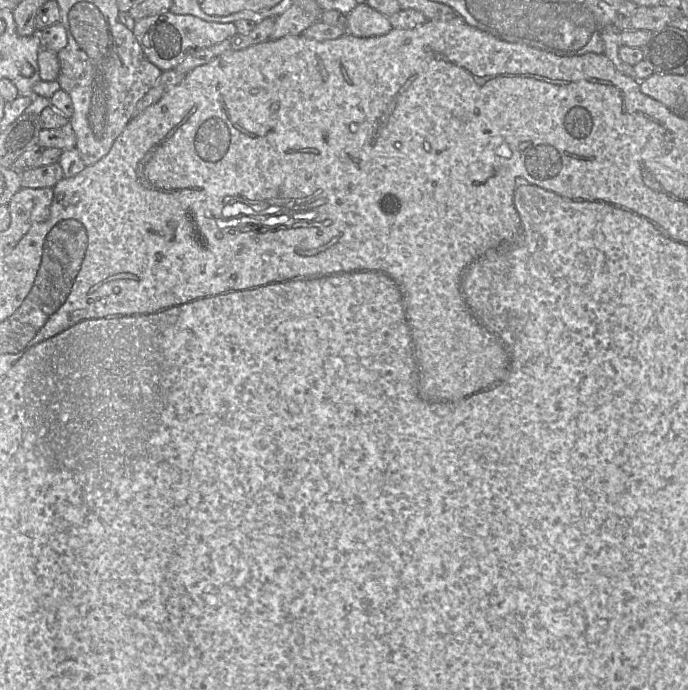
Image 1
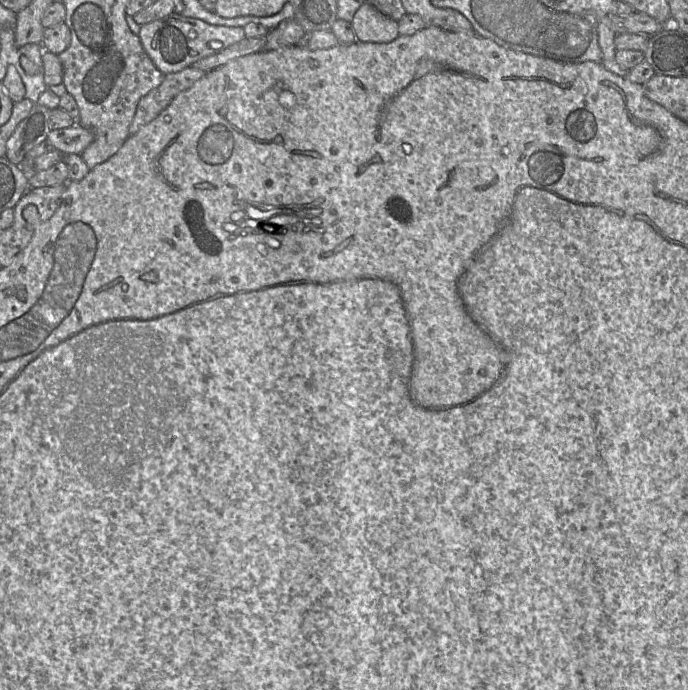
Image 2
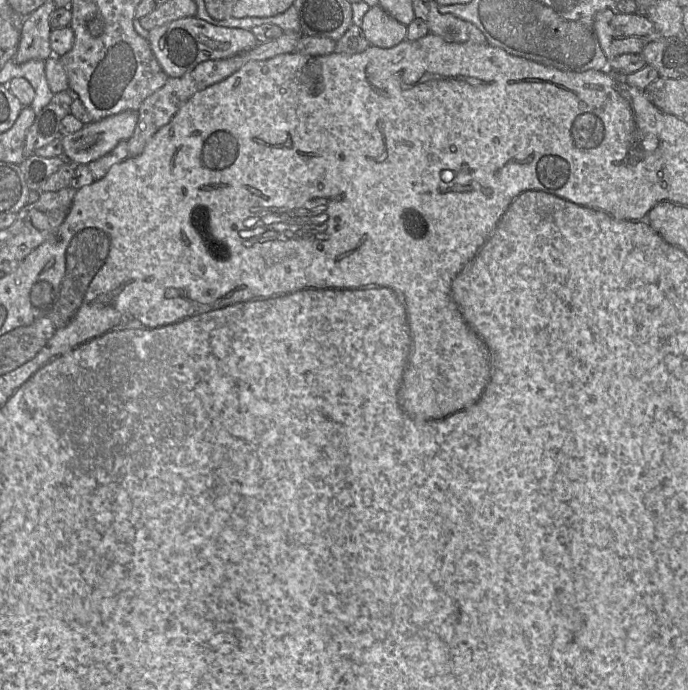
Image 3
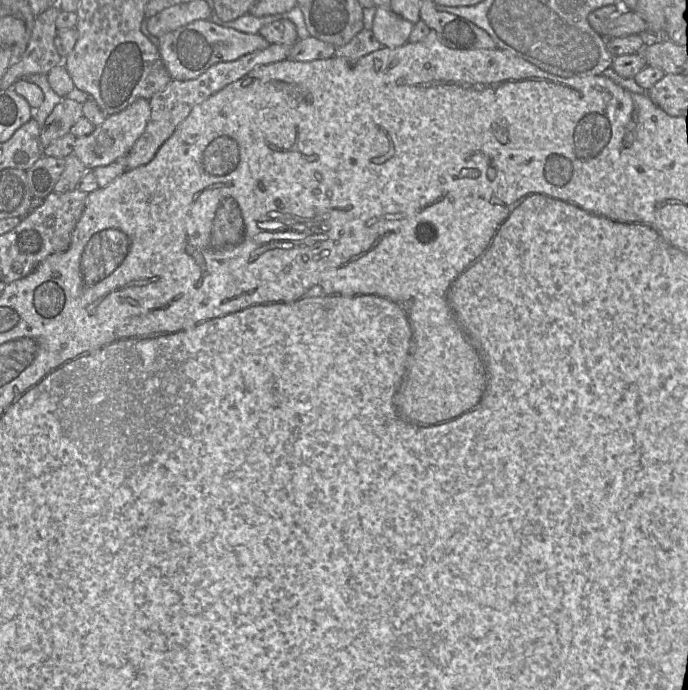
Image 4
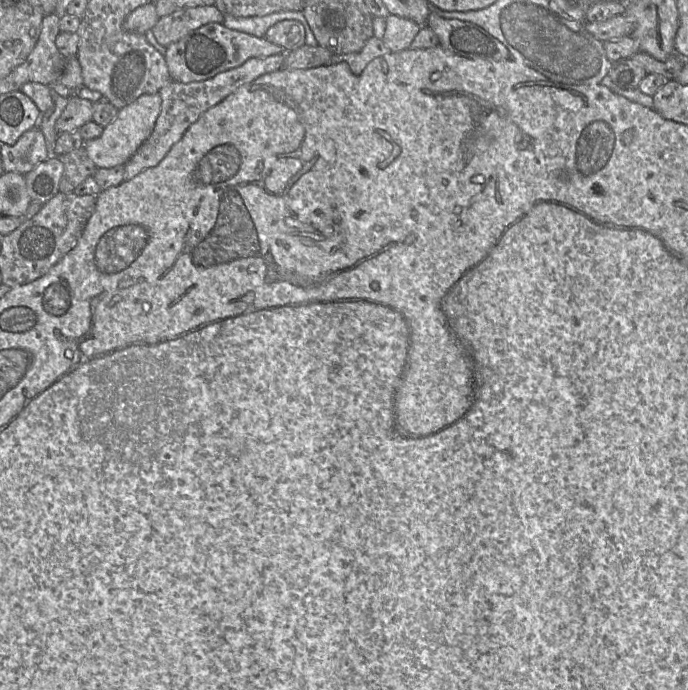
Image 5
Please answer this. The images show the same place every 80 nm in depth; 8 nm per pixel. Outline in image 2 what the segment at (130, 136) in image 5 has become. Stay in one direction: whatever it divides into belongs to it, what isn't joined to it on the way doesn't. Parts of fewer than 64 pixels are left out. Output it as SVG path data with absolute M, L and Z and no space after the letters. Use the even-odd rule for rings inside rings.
M79 124L64 129L53 129L49 132L46 142L64 155L78 154L93 142L94 134Z

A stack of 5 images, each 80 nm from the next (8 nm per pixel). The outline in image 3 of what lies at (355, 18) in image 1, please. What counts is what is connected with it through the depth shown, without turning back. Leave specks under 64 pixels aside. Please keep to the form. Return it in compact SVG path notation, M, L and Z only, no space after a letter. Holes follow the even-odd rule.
M379 5L370 6L361 26L371 45L391 48L406 39L407 26L388 14Z

